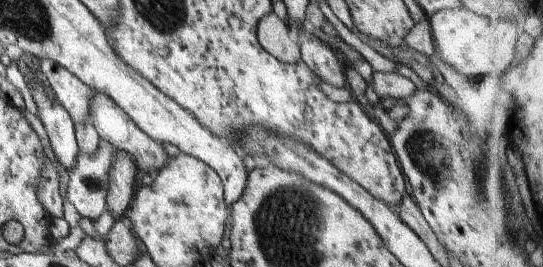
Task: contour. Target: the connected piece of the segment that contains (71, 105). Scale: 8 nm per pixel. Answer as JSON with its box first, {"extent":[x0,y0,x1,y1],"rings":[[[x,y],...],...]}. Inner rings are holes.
{"extent":[38,59,95,123],"rings":[[[49,59],[40,60],[38,73],[55,92],[54,95],[69,112],[74,123],[89,121],[89,103],[95,95],[91,87]]]}

